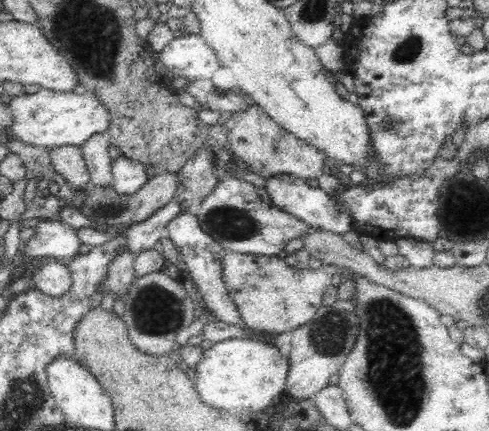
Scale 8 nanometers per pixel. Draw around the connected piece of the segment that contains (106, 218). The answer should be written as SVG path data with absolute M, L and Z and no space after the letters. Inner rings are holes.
M159 171L151 176L136 193L120 195L113 185L100 187L93 185L88 187L88 192L83 203L77 208L84 216L90 218L93 228L100 232L111 233L114 228L122 228L124 224L136 224L152 216L160 207L166 206L175 195L179 185L179 173Z

